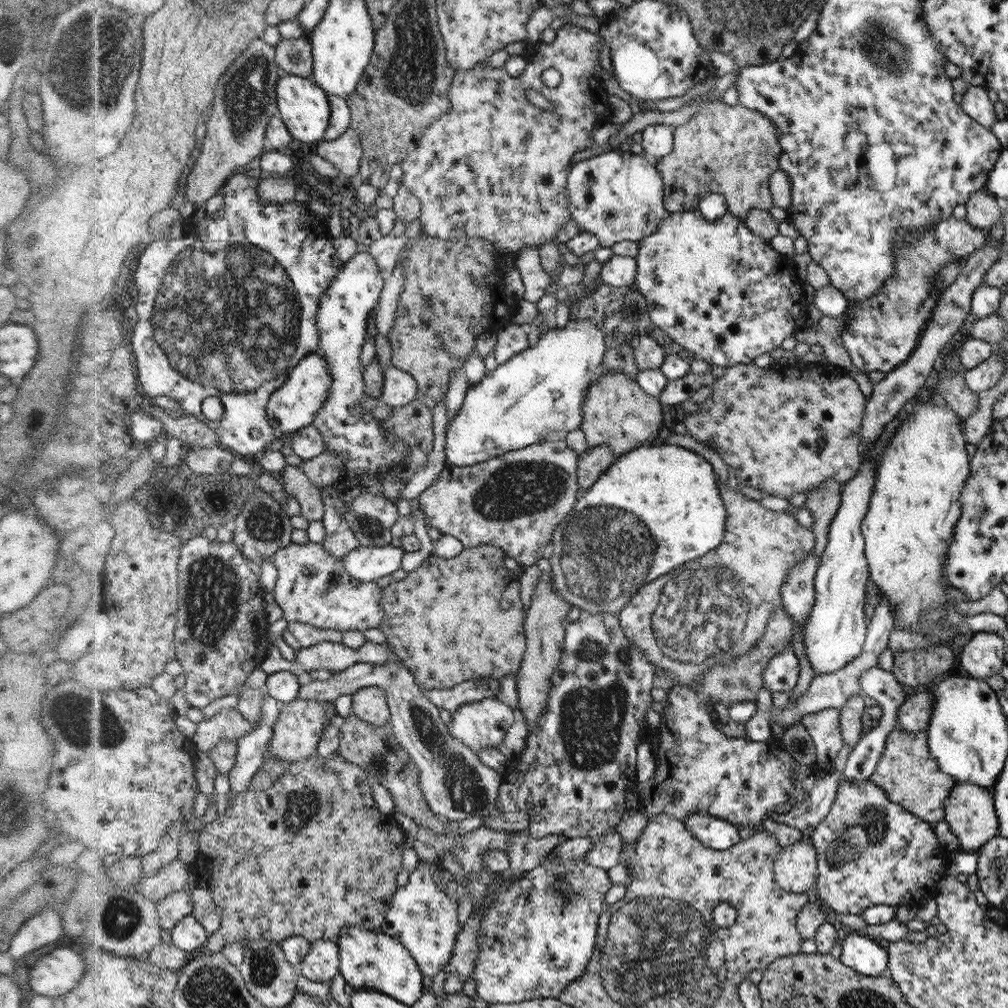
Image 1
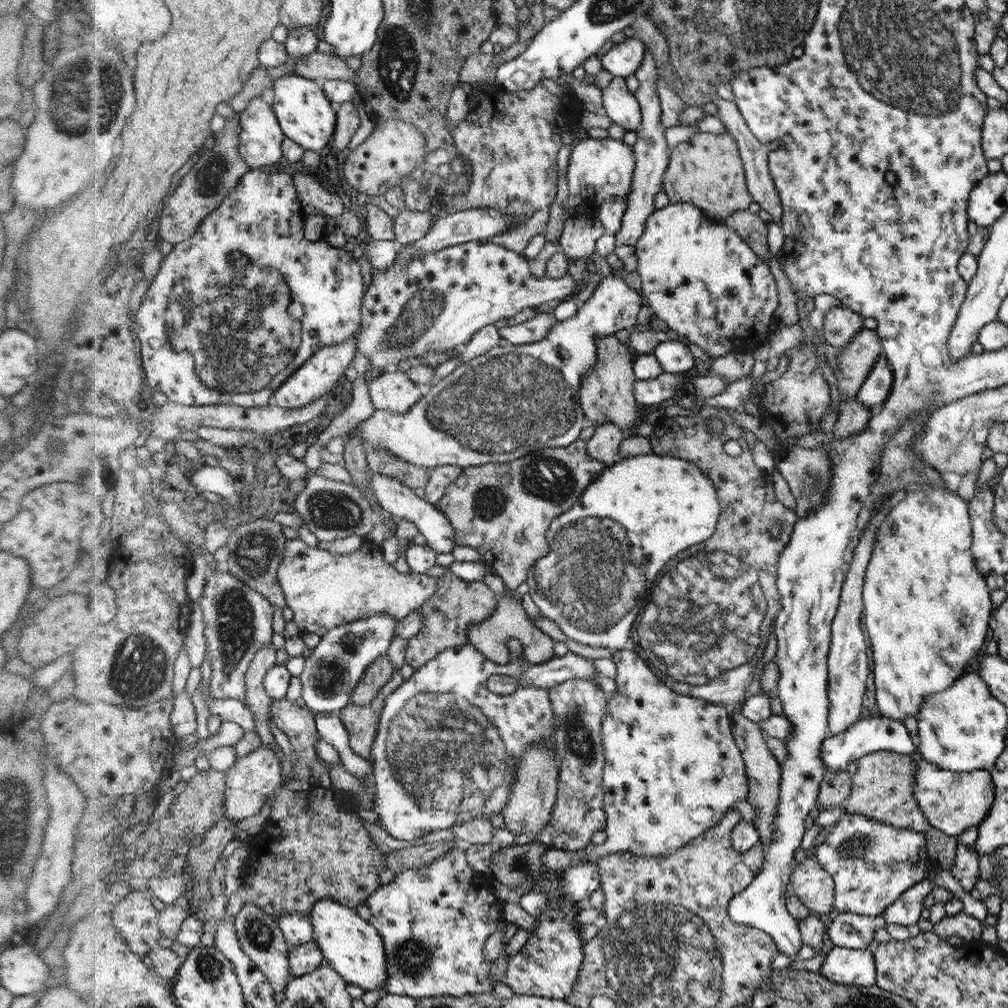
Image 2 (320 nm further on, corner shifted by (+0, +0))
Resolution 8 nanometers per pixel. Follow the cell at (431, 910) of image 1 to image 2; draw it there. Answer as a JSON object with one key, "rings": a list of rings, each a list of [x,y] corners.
{"rings":[[[460,839],[456,847],[427,865],[397,873],[395,879],[378,888],[357,912],[377,928],[388,957],[389,979],[385,993],[403,994],[412,998],[438,996],[460,997],[466,994],[488,993],[492,988],[492,962],[484,959],[484,944],[496,930],[496,922],[503,916],[505,902],[494,896],[491,874],[476,872],[466,866],[465,852],[470,843]]]}

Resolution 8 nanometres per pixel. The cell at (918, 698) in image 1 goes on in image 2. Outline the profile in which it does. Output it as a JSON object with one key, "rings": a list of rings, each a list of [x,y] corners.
{"rings":[[[885,716],[865,717],[842,734],[826,737],[822,741],[820,759],[824,761],[827,771],[844,771],[850,762],[857,762],[866,754],[881,750],[899,752],[902,755],[910,755],[917,750],[902,720],[892,720]]]}

